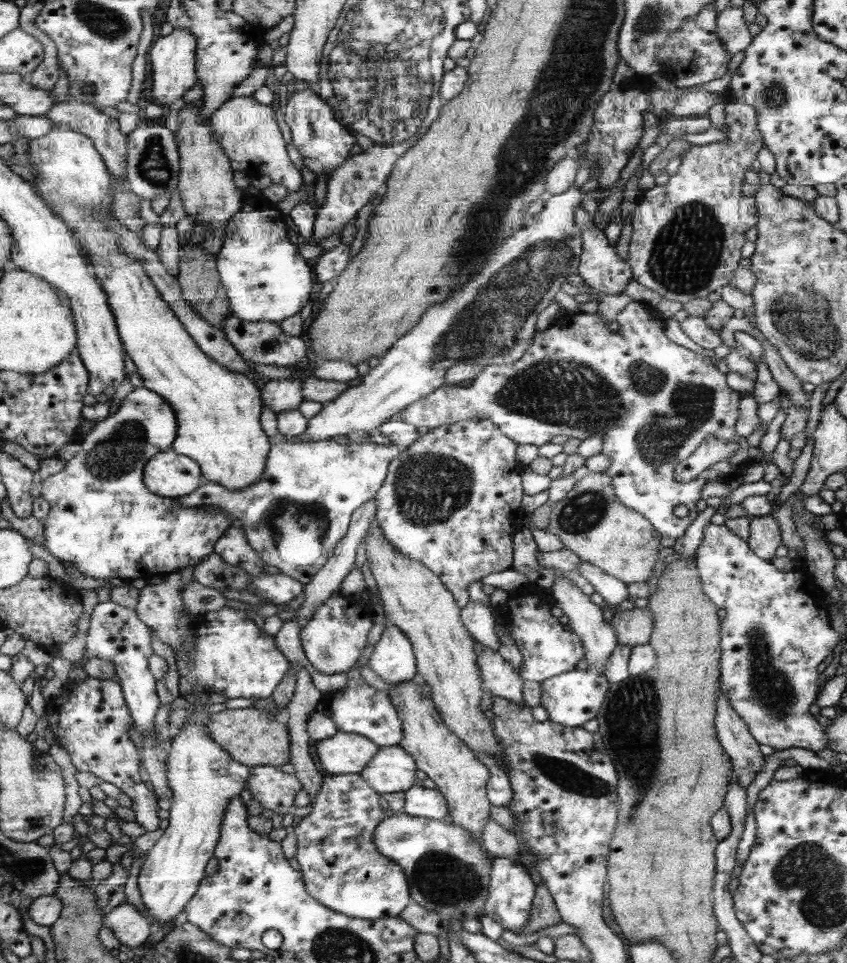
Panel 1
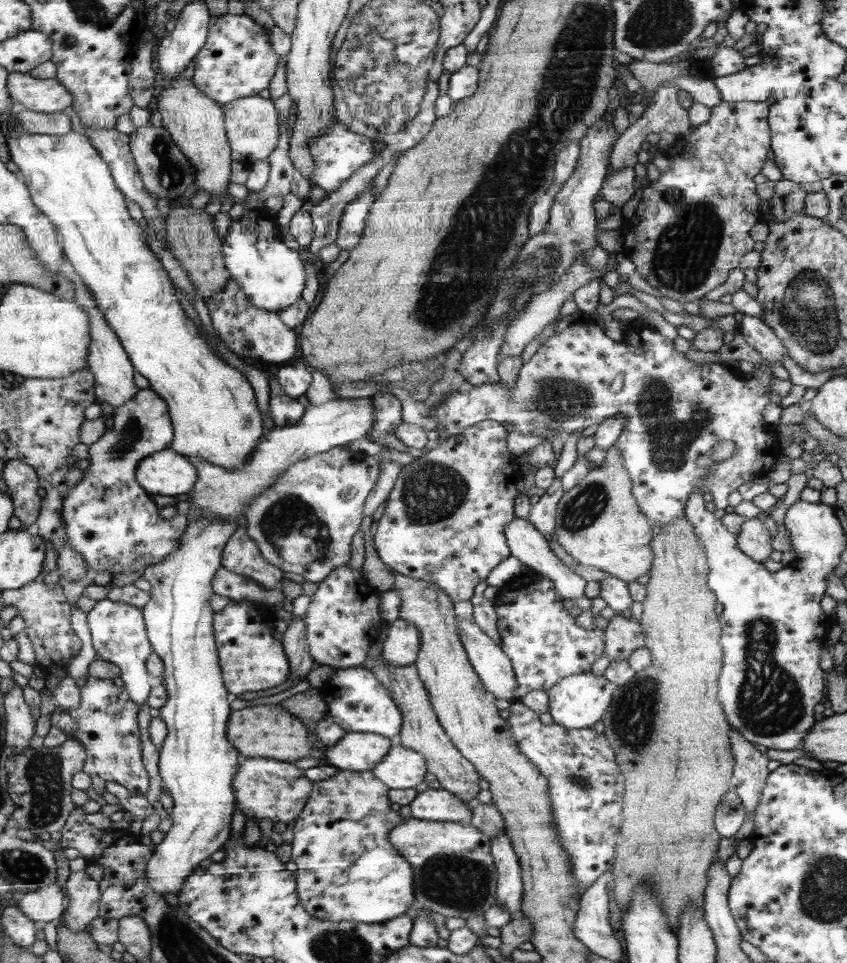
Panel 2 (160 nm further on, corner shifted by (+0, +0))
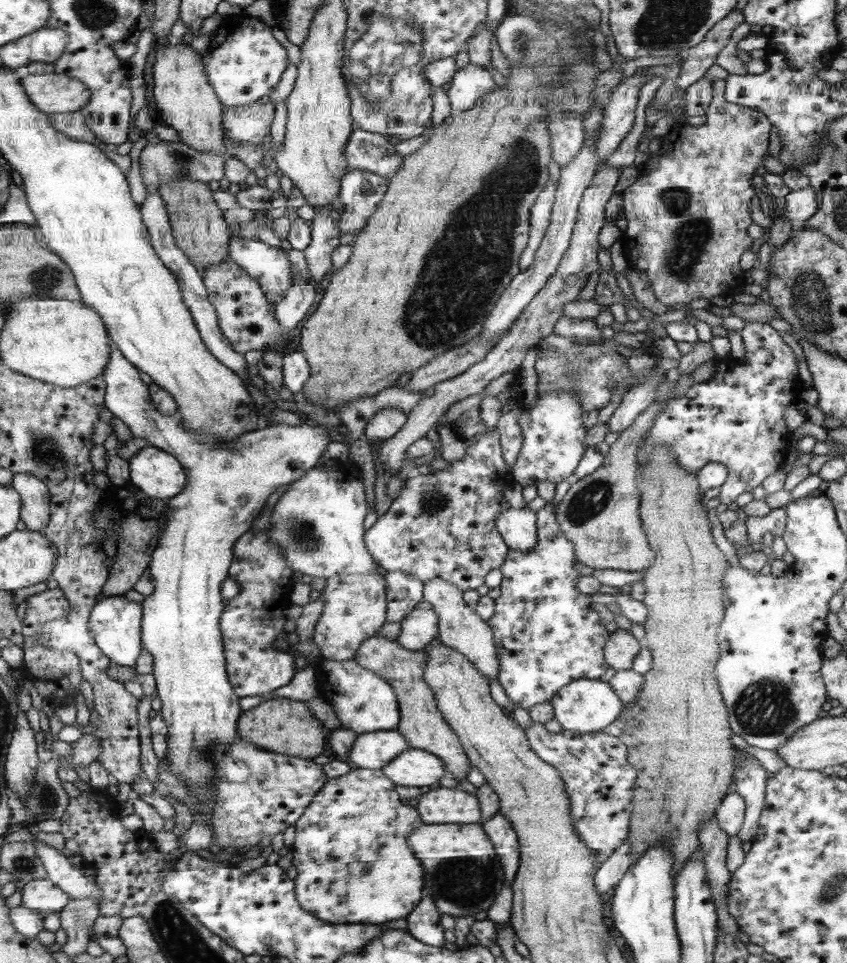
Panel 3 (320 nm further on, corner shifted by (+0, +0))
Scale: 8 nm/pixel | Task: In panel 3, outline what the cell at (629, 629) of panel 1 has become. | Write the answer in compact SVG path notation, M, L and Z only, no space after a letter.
M617 628L609 634L605 643L605 661L614 670L630 670L632 663L644 645L639 642L631 632Z

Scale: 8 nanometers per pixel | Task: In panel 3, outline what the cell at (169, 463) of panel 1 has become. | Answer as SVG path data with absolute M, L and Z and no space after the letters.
M146 445L127 461L130 482L152 499L165 501L177 497L188 482L182 463L158 447Z

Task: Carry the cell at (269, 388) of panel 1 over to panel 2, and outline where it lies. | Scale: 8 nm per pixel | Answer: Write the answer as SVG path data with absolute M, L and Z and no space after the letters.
M304 359L292 360L278 368L277 379L286 394L296 399L308 392L313 373Z

